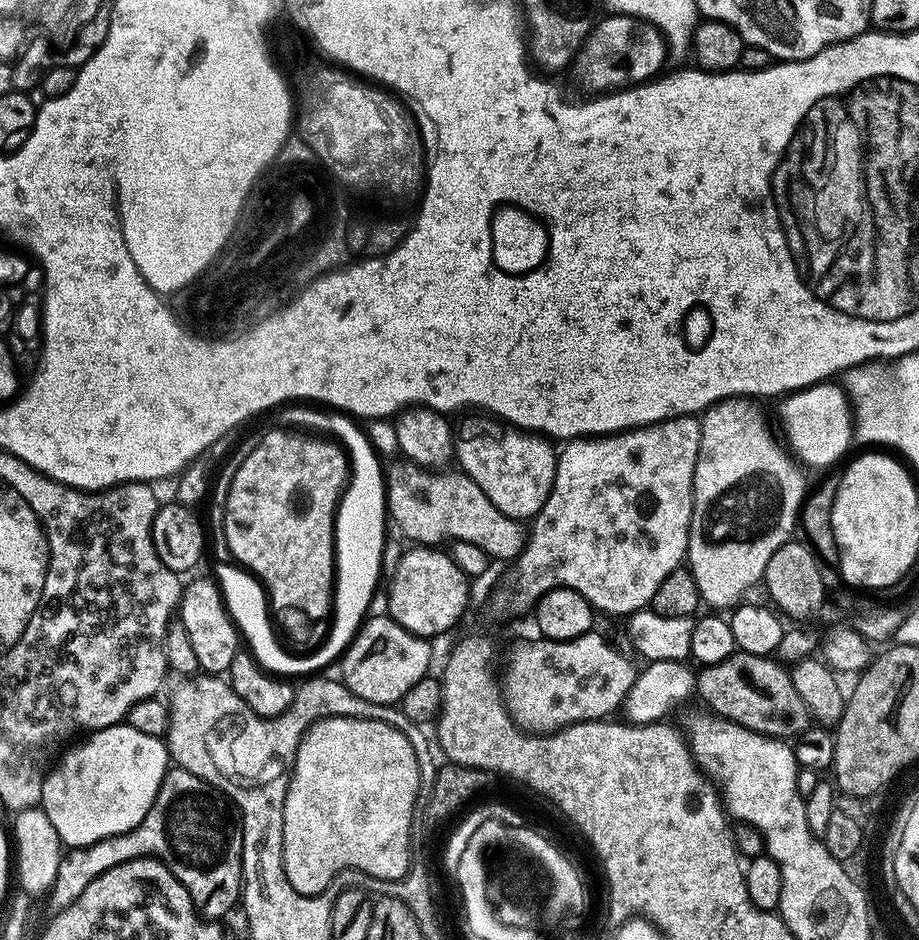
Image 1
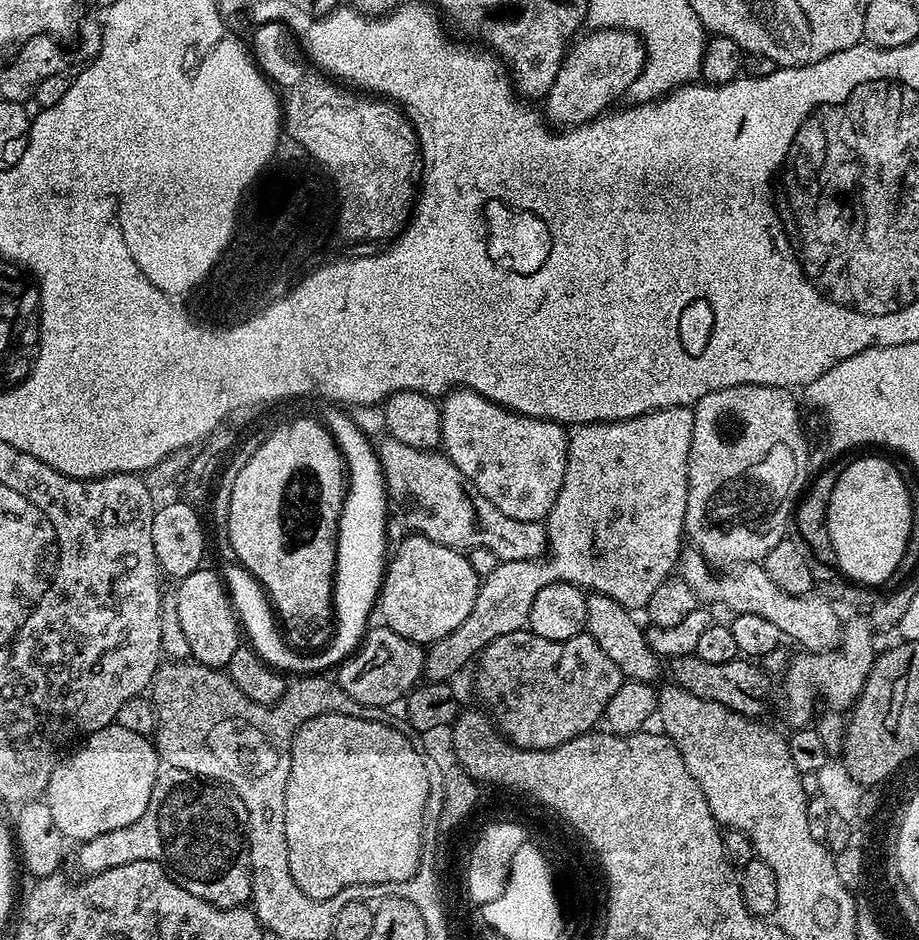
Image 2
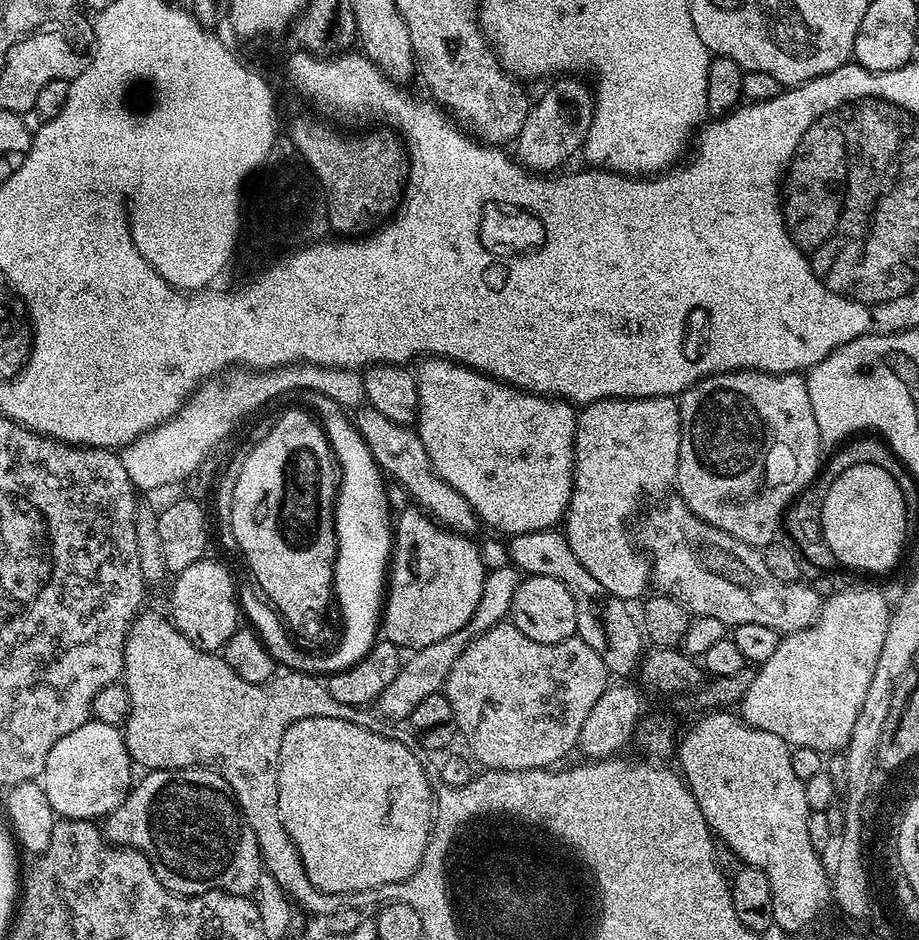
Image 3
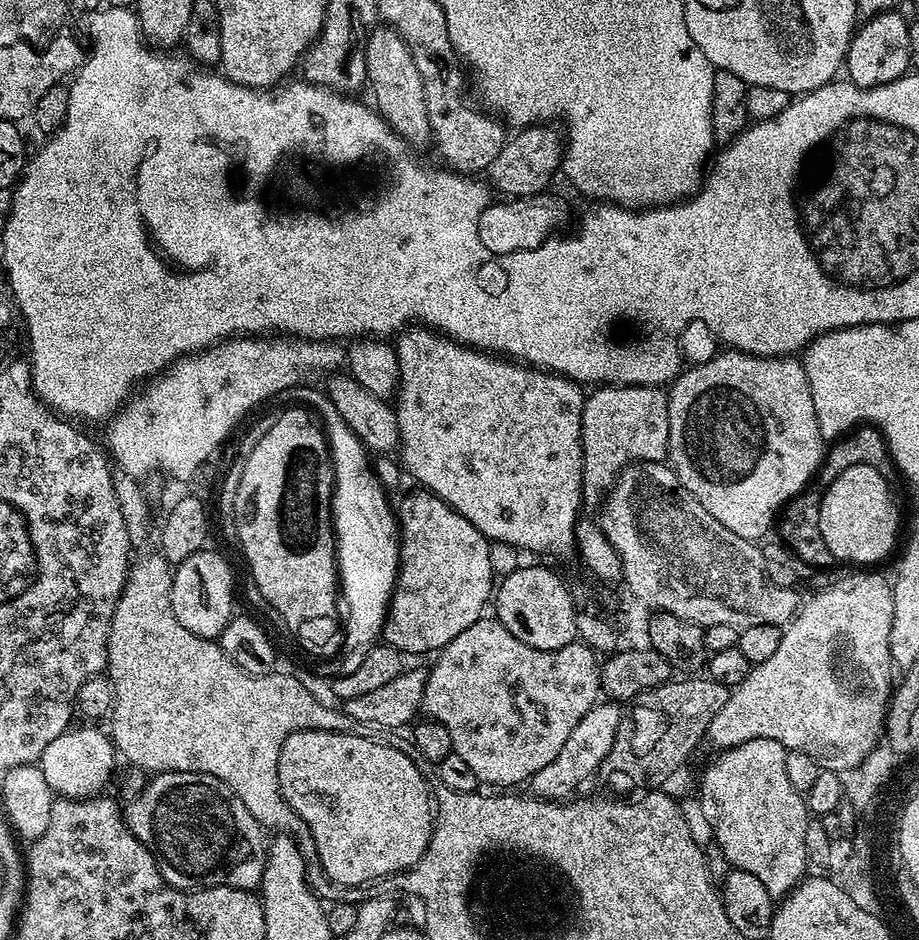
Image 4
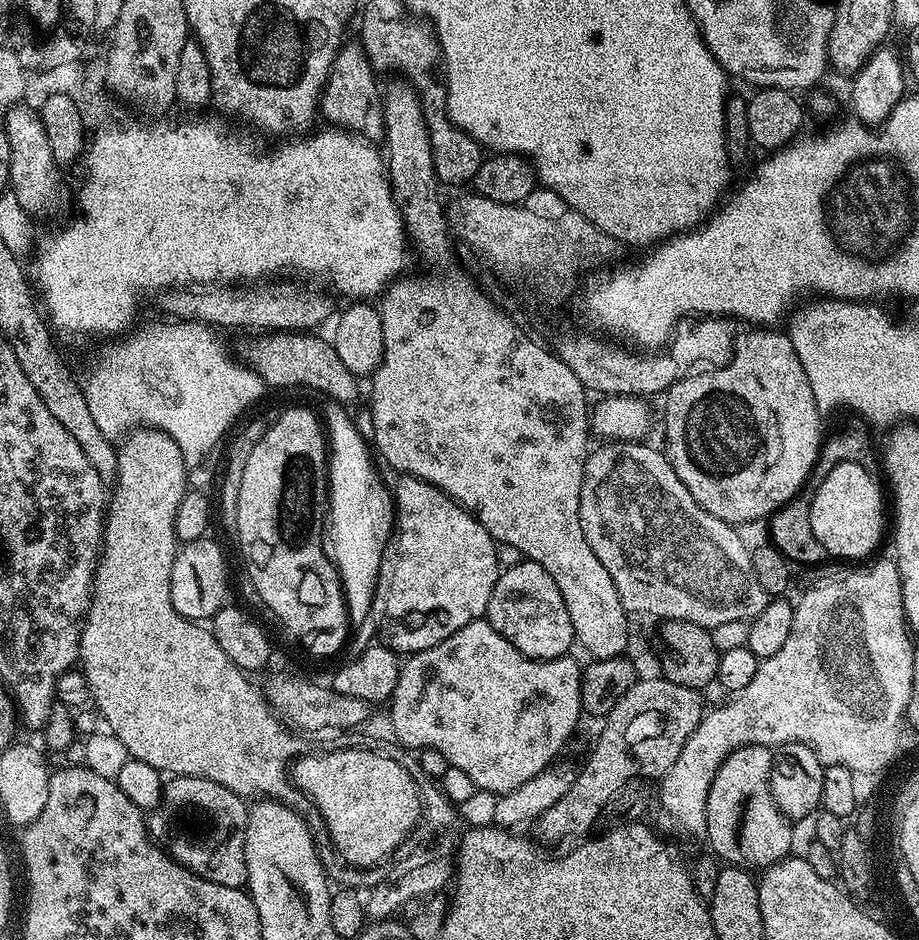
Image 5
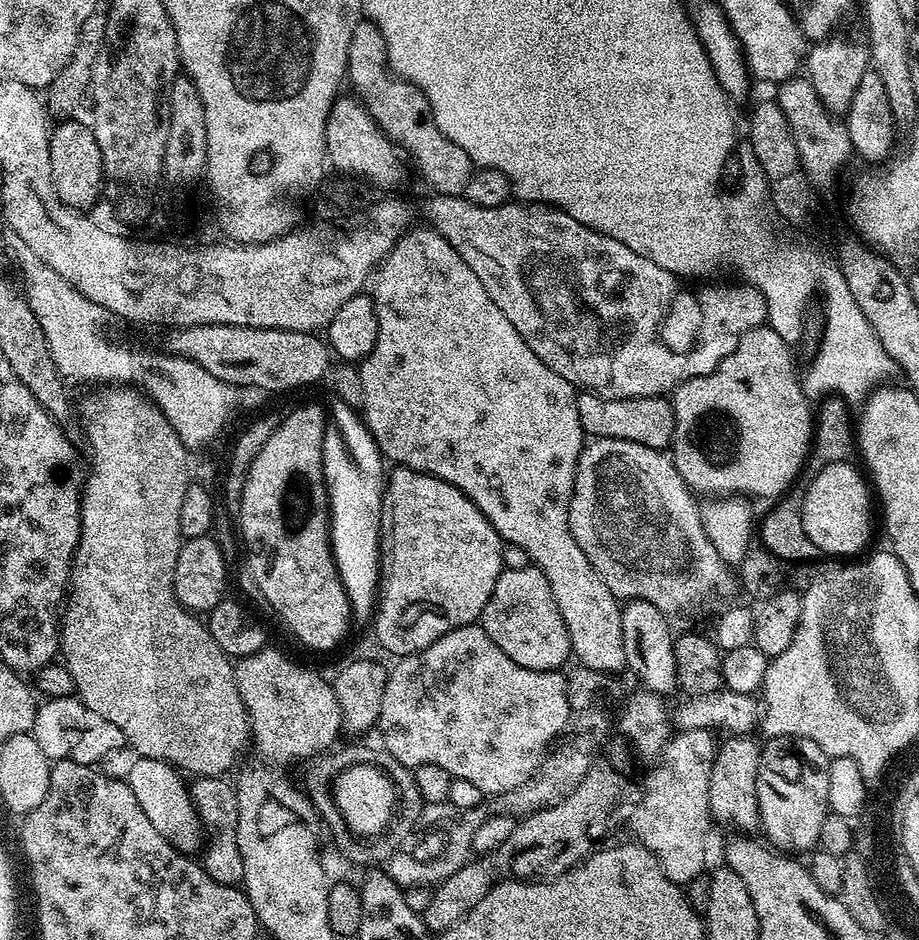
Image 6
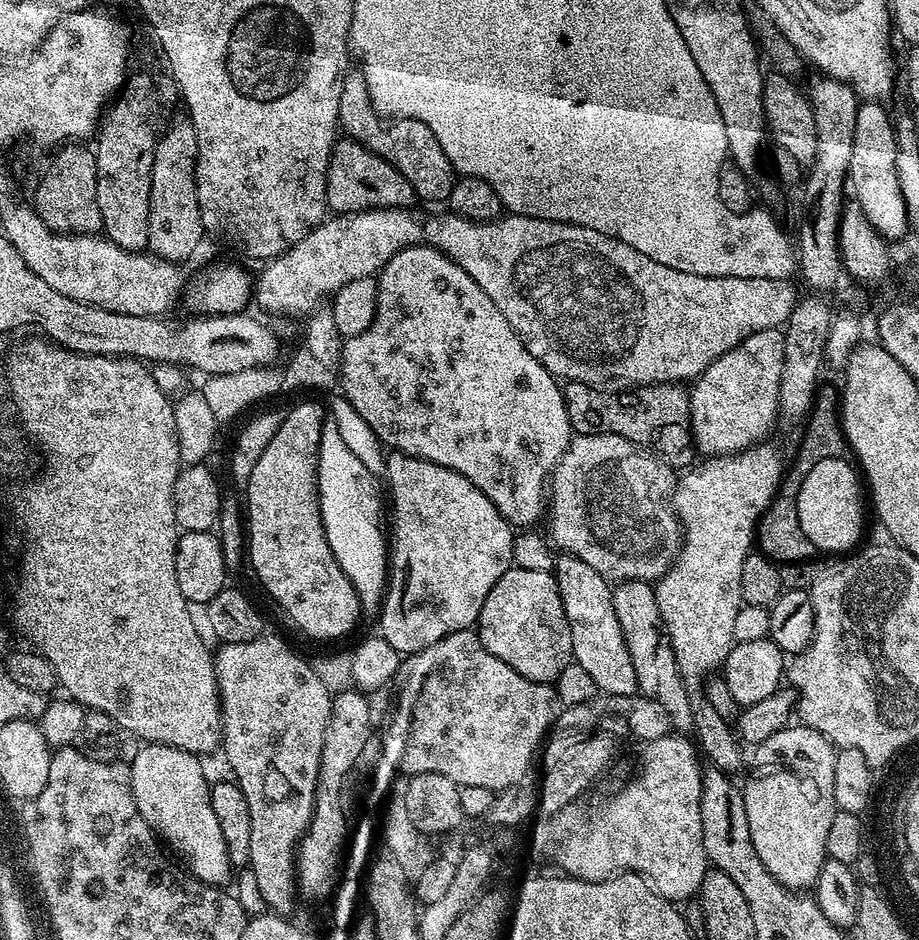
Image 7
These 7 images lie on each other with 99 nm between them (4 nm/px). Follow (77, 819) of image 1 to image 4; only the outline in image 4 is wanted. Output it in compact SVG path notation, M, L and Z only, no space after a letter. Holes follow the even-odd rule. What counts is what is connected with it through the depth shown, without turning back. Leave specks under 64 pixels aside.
M99 727L76 728L62 733L46 750L42 750L38 766L57 797L83 800L105 791L108 779L116 768L118 753L109 737L99 732Z

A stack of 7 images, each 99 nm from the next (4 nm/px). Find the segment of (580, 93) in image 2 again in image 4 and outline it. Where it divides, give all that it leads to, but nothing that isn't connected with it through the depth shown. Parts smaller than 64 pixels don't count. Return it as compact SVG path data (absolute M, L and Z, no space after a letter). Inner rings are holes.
M533 126L515 133L516 137L505 139L502 150L498 150L498 158L490 162L486 169L487 179L491 187L501 192L504 198L536 198L552 180L552 175L562 168L562 140L552 133L548 126Z

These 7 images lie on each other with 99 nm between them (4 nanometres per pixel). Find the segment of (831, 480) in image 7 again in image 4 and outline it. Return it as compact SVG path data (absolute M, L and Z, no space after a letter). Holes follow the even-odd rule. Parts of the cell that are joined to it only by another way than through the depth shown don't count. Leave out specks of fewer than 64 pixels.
M868 464L850 466L850 470L842 470L838 478L829 488L823 489L824 497L820 503L820 529L822 538L826 538L826 546L830 546L830 554L837 561L849 560L852 566L876 566L892 552L896 544L896 535L900 532L900 508L892 497L889 477L878 474Z

